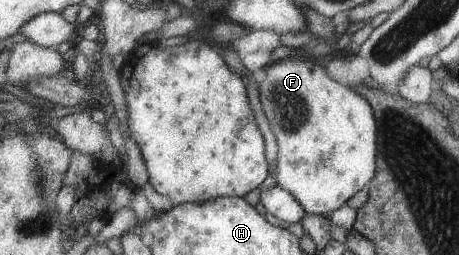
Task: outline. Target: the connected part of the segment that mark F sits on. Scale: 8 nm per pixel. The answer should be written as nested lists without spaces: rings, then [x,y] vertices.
[[[291,57],[282,59],[278,64],[269,64],[268,69],[261,73],[259,86],[259,99],[263,105],[263,111],[268,118],[269,125],[276,137],[278,144],[277,154],[277,184],[285,191],[290,192],[296,200],[302,205],[305,213],[309,215],[327,215],[333,210],[342,207],[349,198],[352,198],[358,190],[362,190],[364,186],[370,184],[372,178],[378,170],[378,161],[376,160],[376,139],[377,139],[377,124],[378,120],[375,118],[374,108],[371,103],[364,98],[359,91],[353,88],[342,85],[340,82],[328,77],[324,67],[320,64],[314,64],[314,60],[308,58]]]

